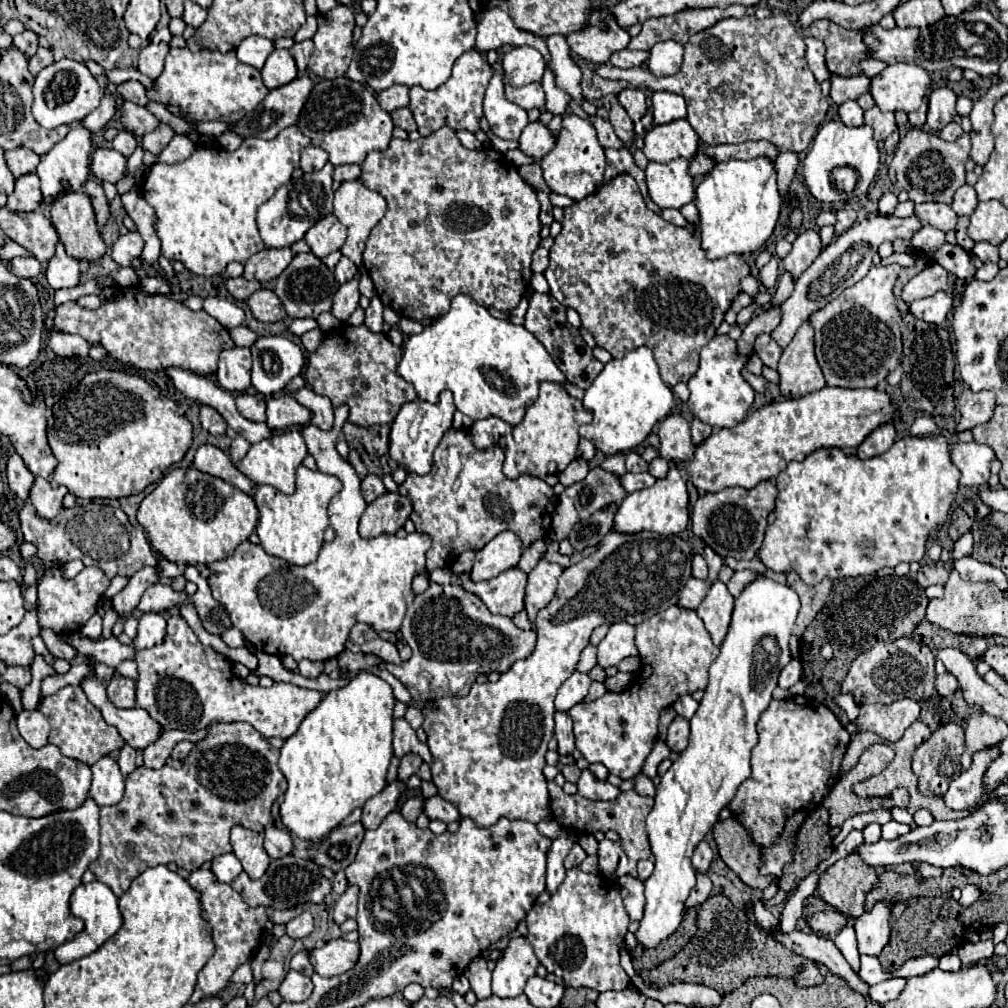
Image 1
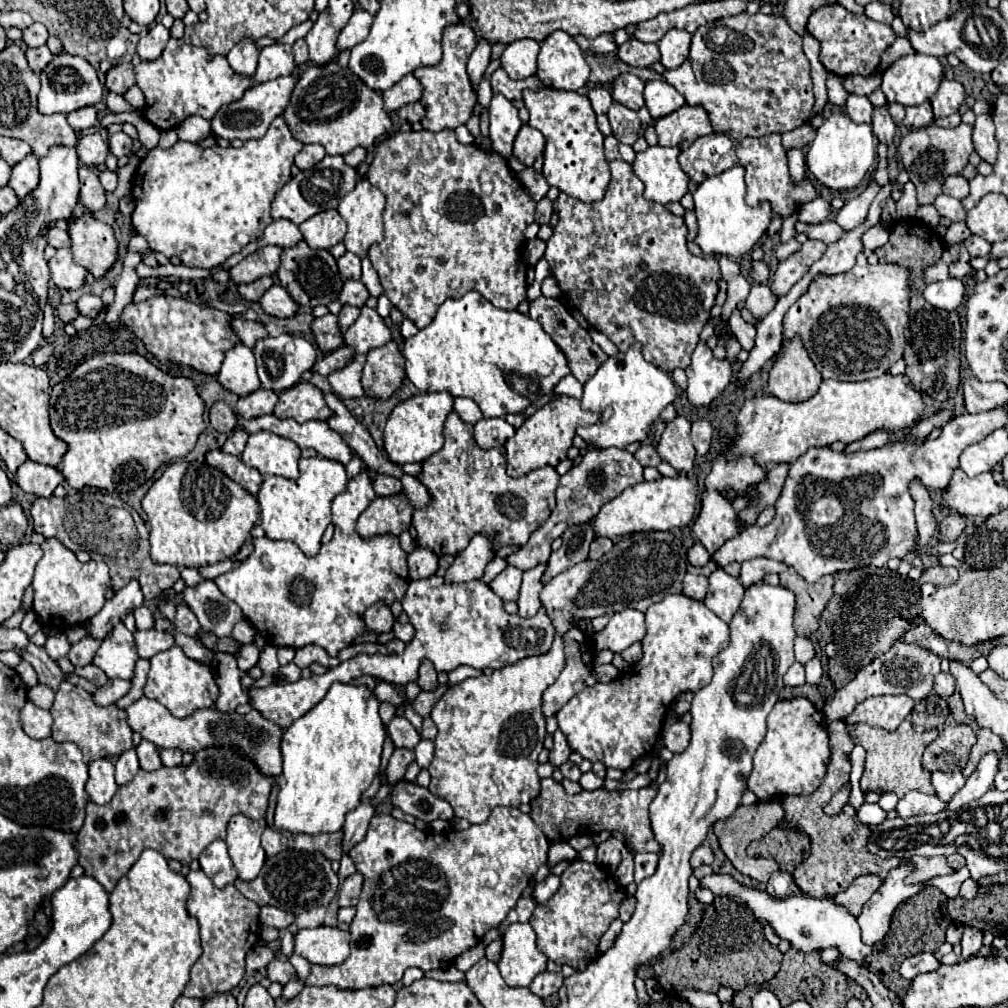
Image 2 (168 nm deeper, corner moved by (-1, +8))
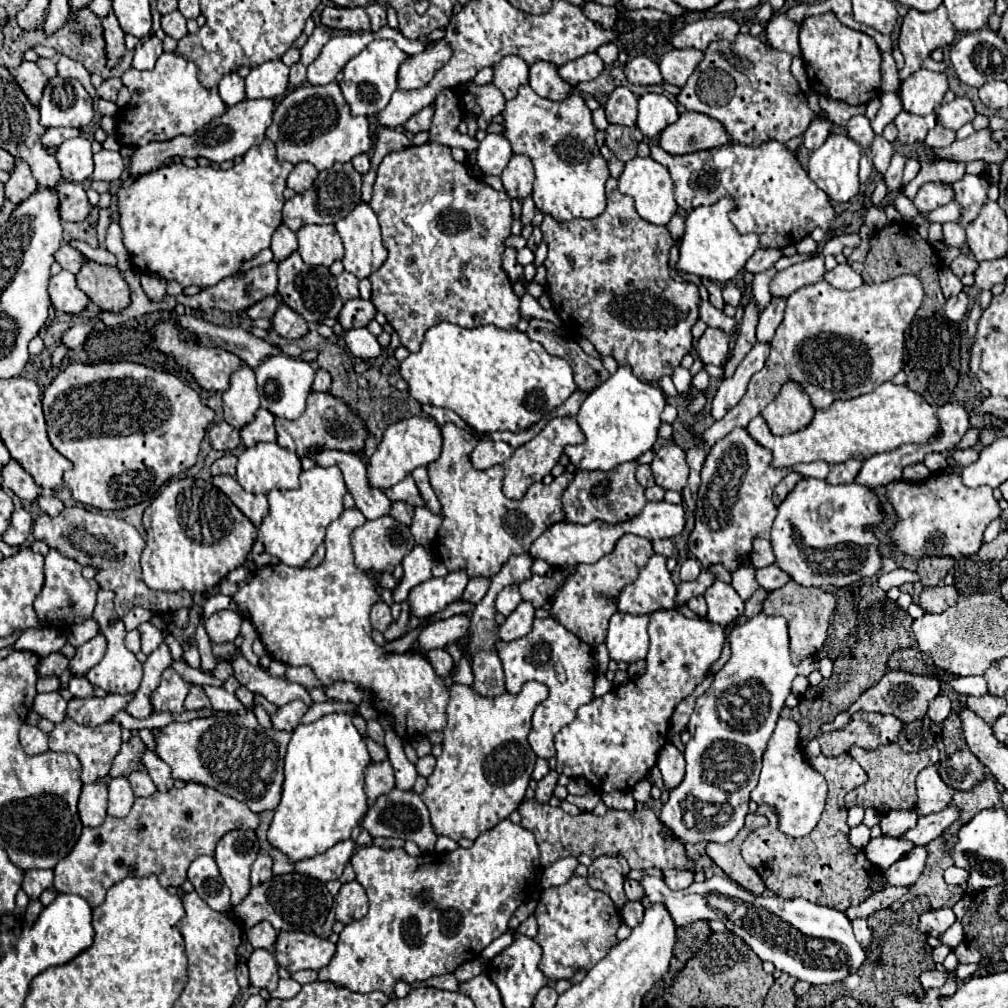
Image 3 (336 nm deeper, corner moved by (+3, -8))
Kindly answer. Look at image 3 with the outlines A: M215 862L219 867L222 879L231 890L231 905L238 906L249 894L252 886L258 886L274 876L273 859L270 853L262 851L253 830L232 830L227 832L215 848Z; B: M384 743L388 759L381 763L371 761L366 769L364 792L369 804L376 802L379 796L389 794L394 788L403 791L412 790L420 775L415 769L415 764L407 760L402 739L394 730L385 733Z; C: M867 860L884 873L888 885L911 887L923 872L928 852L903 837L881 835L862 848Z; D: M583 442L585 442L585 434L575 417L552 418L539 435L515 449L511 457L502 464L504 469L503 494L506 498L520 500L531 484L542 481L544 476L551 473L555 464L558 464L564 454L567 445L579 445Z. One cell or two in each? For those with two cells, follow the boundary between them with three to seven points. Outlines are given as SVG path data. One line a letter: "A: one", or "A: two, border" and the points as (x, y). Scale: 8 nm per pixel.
A: two, border (261, 850), (250, 866), (249, 875), (252, 885)
B: two, border (388, 758), (393, 768), (396, 787)
C: two, border (916, 845), (909, 854), (894, 862), (884, 873)
D: one

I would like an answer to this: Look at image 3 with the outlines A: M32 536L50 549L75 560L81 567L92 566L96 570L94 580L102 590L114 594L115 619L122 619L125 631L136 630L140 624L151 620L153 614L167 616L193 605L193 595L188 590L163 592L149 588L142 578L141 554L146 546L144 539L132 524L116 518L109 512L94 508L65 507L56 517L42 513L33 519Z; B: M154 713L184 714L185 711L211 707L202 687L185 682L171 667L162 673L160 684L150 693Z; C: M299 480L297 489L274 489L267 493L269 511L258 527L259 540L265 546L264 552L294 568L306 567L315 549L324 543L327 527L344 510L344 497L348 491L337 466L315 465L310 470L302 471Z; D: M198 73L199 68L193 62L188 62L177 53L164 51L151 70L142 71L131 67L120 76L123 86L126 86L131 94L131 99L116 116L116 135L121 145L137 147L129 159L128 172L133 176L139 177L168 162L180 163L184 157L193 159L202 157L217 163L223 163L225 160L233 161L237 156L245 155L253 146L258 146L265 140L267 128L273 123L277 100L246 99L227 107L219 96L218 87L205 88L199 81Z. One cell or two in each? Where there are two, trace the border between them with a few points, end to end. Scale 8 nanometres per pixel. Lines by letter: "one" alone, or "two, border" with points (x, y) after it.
A: two, border (153, 613), (146, 607), (136, 604), (122, 616), (122, 619)
B: two, border (191, 684), (187, 697), (183, 702), (186, 710)
C: one
D: two, border (228, 107), (191, 135), (176, 135), (165, 141), (146, 143), (137, 147)

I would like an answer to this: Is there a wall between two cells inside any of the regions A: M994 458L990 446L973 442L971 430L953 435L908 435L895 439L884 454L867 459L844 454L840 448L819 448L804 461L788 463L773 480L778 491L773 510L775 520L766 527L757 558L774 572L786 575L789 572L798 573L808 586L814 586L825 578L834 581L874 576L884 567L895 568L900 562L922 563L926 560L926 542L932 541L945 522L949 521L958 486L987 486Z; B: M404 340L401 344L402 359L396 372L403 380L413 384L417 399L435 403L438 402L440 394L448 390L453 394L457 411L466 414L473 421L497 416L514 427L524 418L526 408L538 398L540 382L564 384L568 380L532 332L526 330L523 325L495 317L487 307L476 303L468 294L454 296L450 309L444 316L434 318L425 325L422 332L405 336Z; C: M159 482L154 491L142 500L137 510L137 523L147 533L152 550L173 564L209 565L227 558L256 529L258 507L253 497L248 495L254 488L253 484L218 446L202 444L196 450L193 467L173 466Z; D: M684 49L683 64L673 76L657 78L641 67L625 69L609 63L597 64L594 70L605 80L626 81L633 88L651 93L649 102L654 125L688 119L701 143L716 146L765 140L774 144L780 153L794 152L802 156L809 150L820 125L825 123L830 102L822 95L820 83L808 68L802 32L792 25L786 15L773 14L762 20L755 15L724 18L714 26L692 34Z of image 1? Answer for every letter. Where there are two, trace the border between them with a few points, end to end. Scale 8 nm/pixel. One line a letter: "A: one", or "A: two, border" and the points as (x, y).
A: two, border (972, 441), (961, 440), (948, 446), (949, 460), (960, 475), (959, 484)
B: one
C: two, border (193, 467), (209, 475), (220, 477), (247, 493)
D: two, border (650, 92), (664, 90), (679, 95), (685, 102), (687, 118)

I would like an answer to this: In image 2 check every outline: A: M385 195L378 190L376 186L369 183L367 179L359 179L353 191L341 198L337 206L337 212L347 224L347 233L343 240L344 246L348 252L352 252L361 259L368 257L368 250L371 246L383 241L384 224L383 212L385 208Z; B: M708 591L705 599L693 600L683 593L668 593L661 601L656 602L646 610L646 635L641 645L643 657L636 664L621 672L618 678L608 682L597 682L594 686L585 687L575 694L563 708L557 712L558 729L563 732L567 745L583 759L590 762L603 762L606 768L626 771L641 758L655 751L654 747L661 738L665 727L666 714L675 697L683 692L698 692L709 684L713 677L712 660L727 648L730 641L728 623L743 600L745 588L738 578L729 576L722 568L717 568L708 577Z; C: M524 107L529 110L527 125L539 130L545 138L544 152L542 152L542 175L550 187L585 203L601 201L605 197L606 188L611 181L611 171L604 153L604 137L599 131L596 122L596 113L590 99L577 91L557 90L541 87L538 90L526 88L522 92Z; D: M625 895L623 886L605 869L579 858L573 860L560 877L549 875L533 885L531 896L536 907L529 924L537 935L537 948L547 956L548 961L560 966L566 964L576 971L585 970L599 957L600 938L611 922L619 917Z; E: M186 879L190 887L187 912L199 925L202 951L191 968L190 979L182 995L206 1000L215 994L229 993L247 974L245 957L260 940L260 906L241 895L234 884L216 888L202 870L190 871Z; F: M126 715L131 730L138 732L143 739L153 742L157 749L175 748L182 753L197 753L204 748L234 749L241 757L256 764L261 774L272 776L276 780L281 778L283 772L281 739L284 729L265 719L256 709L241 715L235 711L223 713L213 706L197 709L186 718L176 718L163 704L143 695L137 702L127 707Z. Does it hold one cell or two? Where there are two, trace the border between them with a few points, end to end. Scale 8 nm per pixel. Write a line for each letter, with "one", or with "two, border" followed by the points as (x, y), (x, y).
A: one
B: two, border (702, 600), (714, 612), (727, 623)
C: one
D: two, border (560, 877), (558, 888), (550, 898), (545, 903), (536, 905)
E: one
F: one

